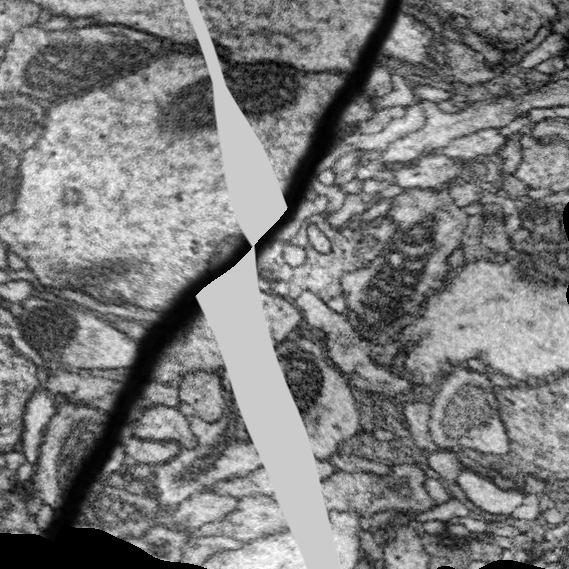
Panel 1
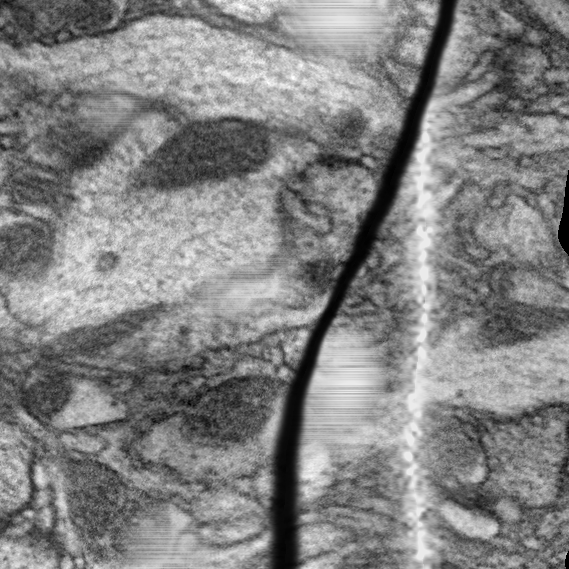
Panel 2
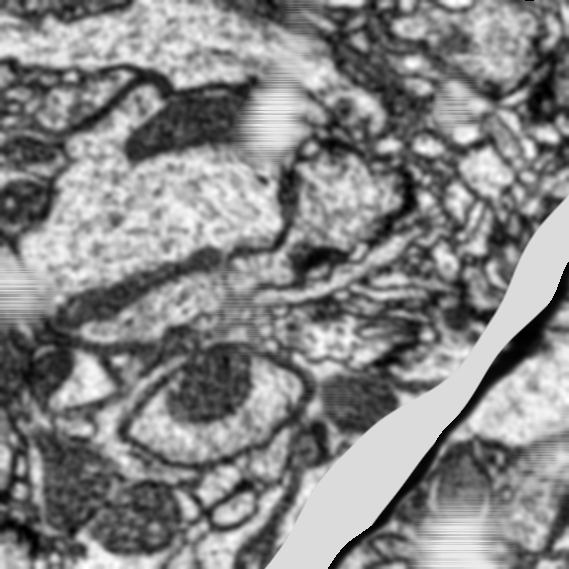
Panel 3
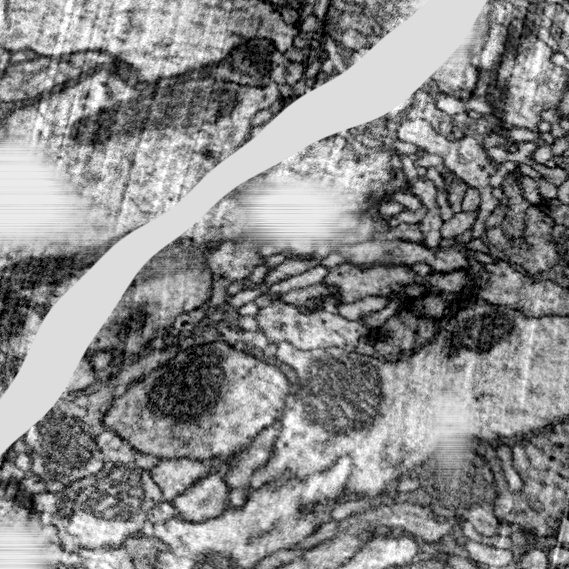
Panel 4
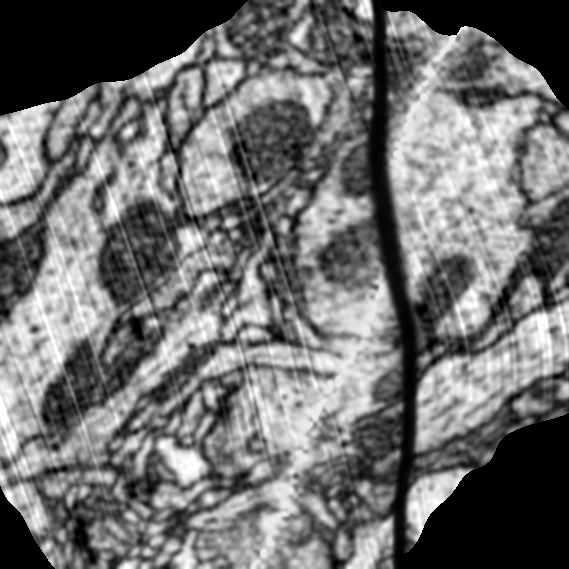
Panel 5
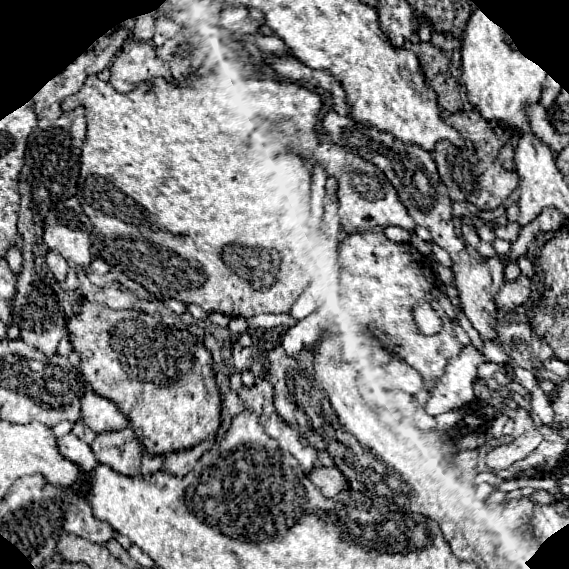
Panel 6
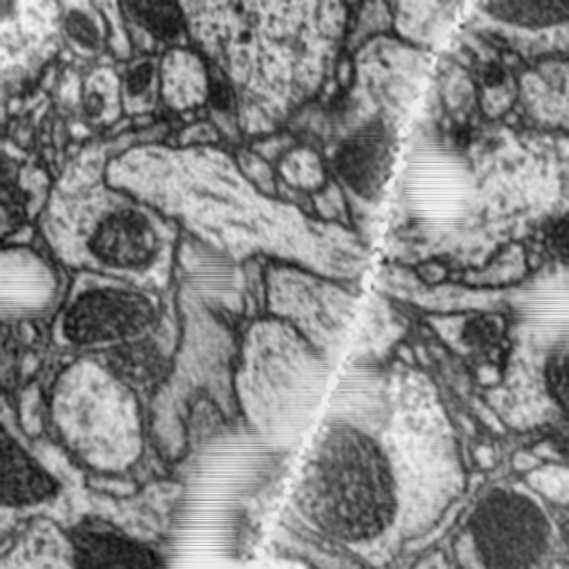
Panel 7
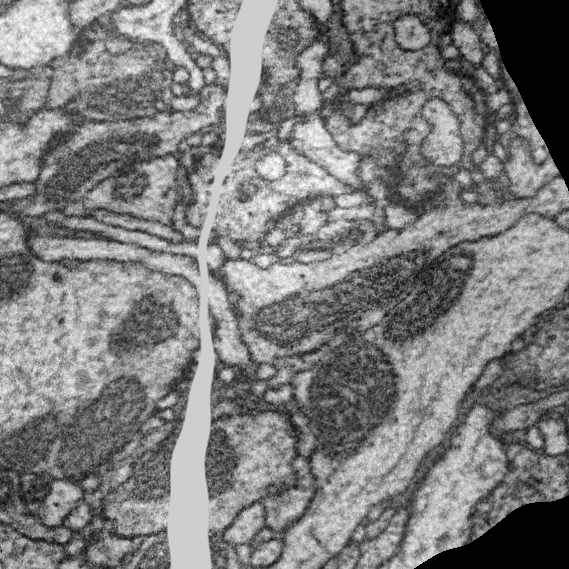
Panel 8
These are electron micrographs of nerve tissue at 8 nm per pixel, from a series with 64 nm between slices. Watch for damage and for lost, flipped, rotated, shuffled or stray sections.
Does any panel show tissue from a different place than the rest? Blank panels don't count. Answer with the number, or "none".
7

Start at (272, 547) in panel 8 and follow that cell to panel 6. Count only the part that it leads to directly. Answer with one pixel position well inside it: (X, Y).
(74, 450)

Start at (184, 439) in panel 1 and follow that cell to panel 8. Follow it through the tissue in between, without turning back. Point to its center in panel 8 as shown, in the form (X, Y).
(251, 520)

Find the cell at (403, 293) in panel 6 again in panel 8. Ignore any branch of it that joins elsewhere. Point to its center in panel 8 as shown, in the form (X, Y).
(223, 208)

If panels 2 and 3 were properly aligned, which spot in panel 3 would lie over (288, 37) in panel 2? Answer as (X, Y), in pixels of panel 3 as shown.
(274, 7)

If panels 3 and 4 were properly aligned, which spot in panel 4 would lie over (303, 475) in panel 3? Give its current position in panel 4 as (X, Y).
(289, 481)

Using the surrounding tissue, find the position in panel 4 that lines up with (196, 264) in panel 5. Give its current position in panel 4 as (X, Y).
(302, 335)

